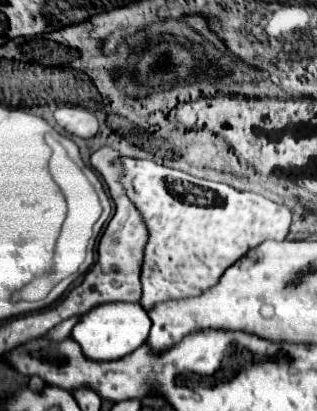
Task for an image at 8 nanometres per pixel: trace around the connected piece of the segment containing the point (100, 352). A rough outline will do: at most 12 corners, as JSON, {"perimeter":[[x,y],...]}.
{"perimeter":[[105,303],[71,337],[95,361],[133,353],[149,337],[139,303]]}

